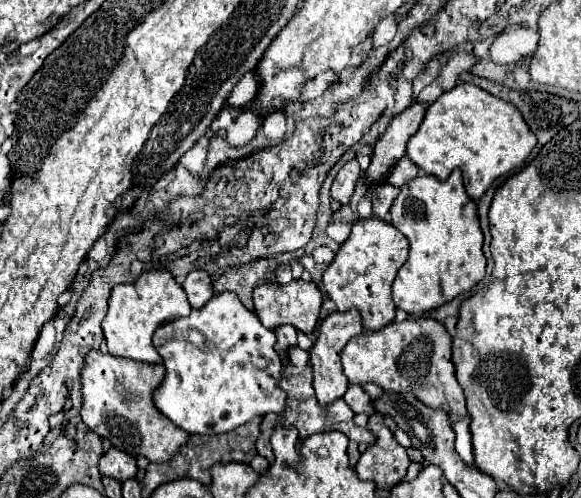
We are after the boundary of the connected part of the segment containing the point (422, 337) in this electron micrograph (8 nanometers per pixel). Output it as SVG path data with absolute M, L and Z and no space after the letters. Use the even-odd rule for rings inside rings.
M409 317L401 323L393 321L379 331L363 331L343 347L341 363L349 383L361 385L371 381L395 393L413 391L425 405L449 413L451 423L467 415L465 395L455 379L455 367L451 363L451 335L443 323L433 317Z

